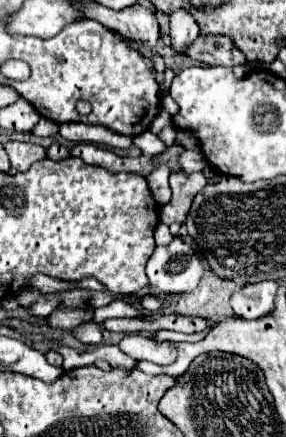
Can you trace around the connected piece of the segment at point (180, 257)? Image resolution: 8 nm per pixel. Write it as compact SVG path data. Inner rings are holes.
M174 237L166 247L156 247L146 263L148 285L154 295L182 295L194 291L202 277L202 263L192 245Z

